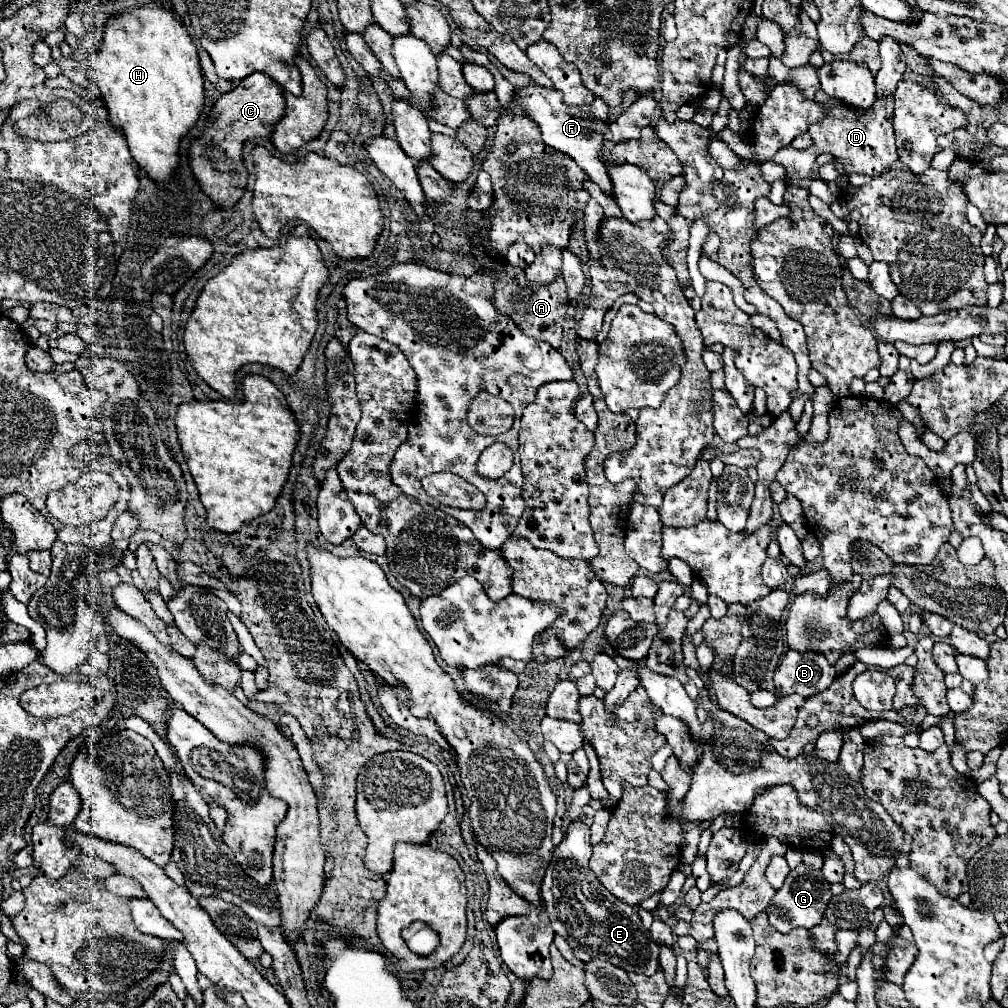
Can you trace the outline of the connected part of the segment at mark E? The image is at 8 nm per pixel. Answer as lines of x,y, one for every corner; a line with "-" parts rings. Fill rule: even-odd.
573,820
555,848
551,864
541,884
541,898
555,934
563,936
571,948
581,948
589,956
607,960
623,970
635,970
651,976
659,966
659,946
651,938
649,930
641,924
635,906
617,900
589,870
591,840
589,826
581,820
-
587,888
589,896
587,896
-
641,968
641,970
639,970

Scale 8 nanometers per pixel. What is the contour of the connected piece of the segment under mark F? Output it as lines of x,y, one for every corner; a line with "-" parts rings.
527,84
519,90
515,90
515,102
525,110
525,114
539,126
543,142
559,152
565,152
571,156
579,168
593,180
607,196
611,196
611,178
607,176
607,164
601,162
599,152
605,144
605,132
607,132
607,116
609,108
603,100
595,98
589,106
565,106
563,96
557,90
543,88
539,84

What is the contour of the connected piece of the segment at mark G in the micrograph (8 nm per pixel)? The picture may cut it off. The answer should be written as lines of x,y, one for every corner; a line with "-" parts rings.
801,864
789,872
783,888
777,890
777,894
773,896
773,900
765,912
769,914
771,926
777,928
779,932
791,932
793,928
807,928
809,930
823,920
829,900
831,900
831,890
825,888
825,880
817,872
813,872
809,866

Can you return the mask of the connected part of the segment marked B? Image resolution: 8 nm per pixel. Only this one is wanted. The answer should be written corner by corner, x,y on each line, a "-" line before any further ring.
787,650
775,670
775,688
779,694
819,694
835,680
835,666
829,664
823,652

